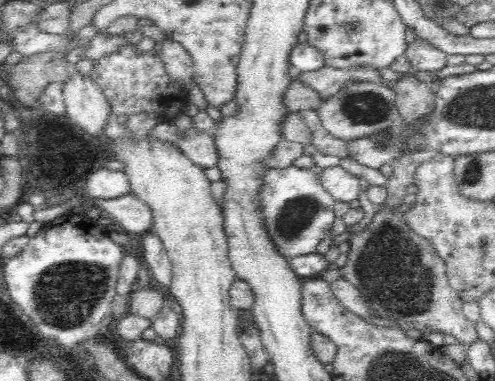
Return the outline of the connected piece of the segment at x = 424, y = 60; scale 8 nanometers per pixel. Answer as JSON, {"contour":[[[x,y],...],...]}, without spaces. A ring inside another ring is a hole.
{"contour":[[[415,37],[415,40],[408,44],[404,54],[413,73],[417,70],[439,71],[446,66],[446,56],[436,46],[431,43]]]}

